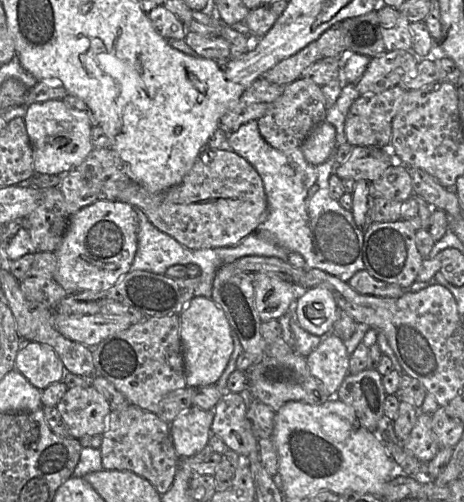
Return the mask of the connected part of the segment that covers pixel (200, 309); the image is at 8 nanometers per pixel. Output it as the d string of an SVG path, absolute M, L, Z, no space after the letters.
M193 297L179 317L187 387L215 385L234 349L231 326L224 312L211 298Z

